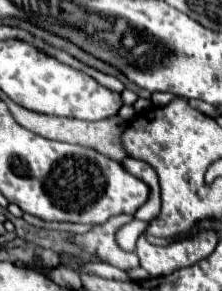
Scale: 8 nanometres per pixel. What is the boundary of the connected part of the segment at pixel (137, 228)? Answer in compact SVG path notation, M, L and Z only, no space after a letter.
M133 219L133 221L127 223L125 227L121 227L119 233L117 233L119 245L121 245L123 249L127 249L127 251L135 251L135 241L137 241L137 237L147 229L147 225L149 225L149 223L145 223L145 221Z

